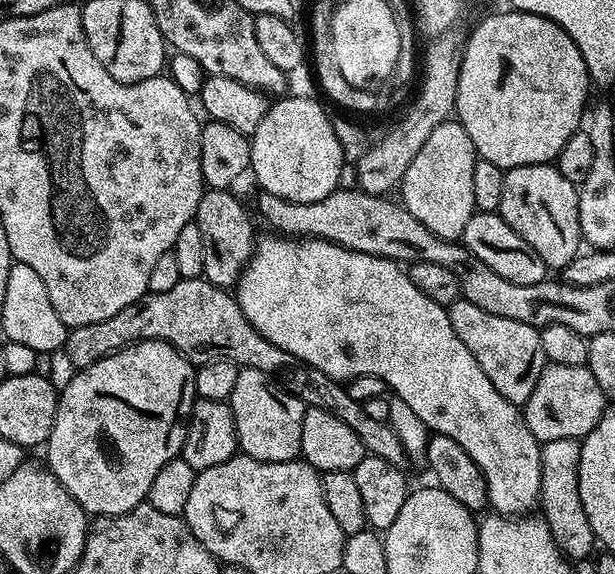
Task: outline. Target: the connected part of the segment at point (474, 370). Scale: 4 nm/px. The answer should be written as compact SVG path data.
M278 234L266 235L258 237L255 253L251 255L250 262L244 268L238 284L233 289L233 295L238 300L245 318L249 318L249 322L253 322L257 332L265 338L269 338L269 342L273 342L273 346L281 346L281 350L285 350L285 354L289 354L292 361L299 363L300 360L300 365L322 370L324 374L329 374L329 378L334 380L346 382L361 374L373 374L373 378L381 378L393 395L401 398L401 402L408 404L413 410L413 414L417 414L417 418L421 418L421 422L425 422L427 429L432 433L453 438L453 442L457 442L457 446L461 446L461 450L465 450L465 454L469 454L469 458L473 458L473 462L477 462L481 474L485 474L487 503L498 515L518 517L534 513L541 494L541 441L535 437L533 430L529 430L529 426L523 420L520 405L510 404L499 393L497 386L493 386L493 382L489 382L485 370L481 370L477 358L473 358L473 354L469 354L469 346L465 346L465 342L461 342L461 338L457 338L457 333L453 330L453 322L449 322L446 307L433 302L433 298L421 294L421 290L417 290L417 286L413 286L406 271L396 261L386 260L373 254L361 254L357 250L342 248L341 245L328 240L292 238Z

